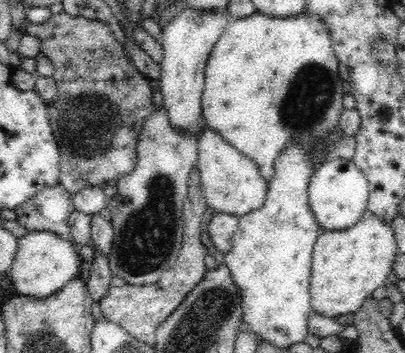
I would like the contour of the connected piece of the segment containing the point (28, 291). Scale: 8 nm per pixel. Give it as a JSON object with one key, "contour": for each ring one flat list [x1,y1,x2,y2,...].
{"contour":[[48,230,28,231,25,236,18,239,14,262,4,280,10,287,15,288,18,295,45,297,79,276,80,263,78,245,73,239]]}

